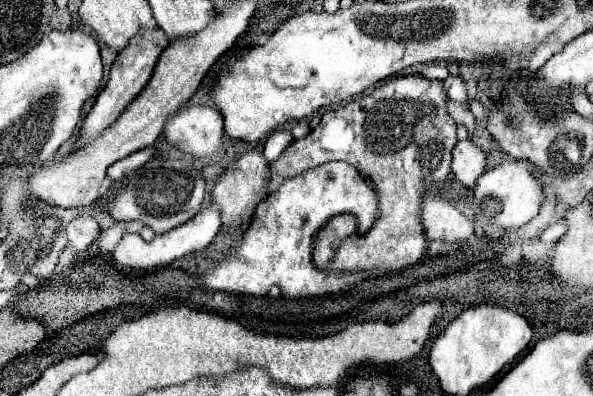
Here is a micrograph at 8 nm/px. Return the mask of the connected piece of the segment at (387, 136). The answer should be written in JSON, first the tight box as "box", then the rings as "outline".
{"box":[269,73,457,275],"outline":[[[421,73],[389,79],[373,93],[363,95],[361,99],[349,101],[345,107],[325,111],[321,123],[307,137],[293,141],[281,153],[281,157],[271,163],[269,191],[277,191],[285,179],[295,177],[297,173],[305,173],[325,161],[347,161],[363,177],[367,175],[367,179],[373,183],[373,189],[379,199],[379,217],[375,219],[373,227],[365,235],[359,235],[349,215],[343,213],[343,215],[331,217],[319,229],[313,245],[313,261],[319,269],[367,271],[371,275],[385,275],[387,271],[399,271],[409,265],[415,265],[425,255],[427,239],[421,225],[421,199],[429,185],[447,179],[451,171],[451,151],[457,143],[457,133],[455,133],[457,125],[447,113],[447,101],[449,97],[443,87],[443,81],[425,79]]]}

